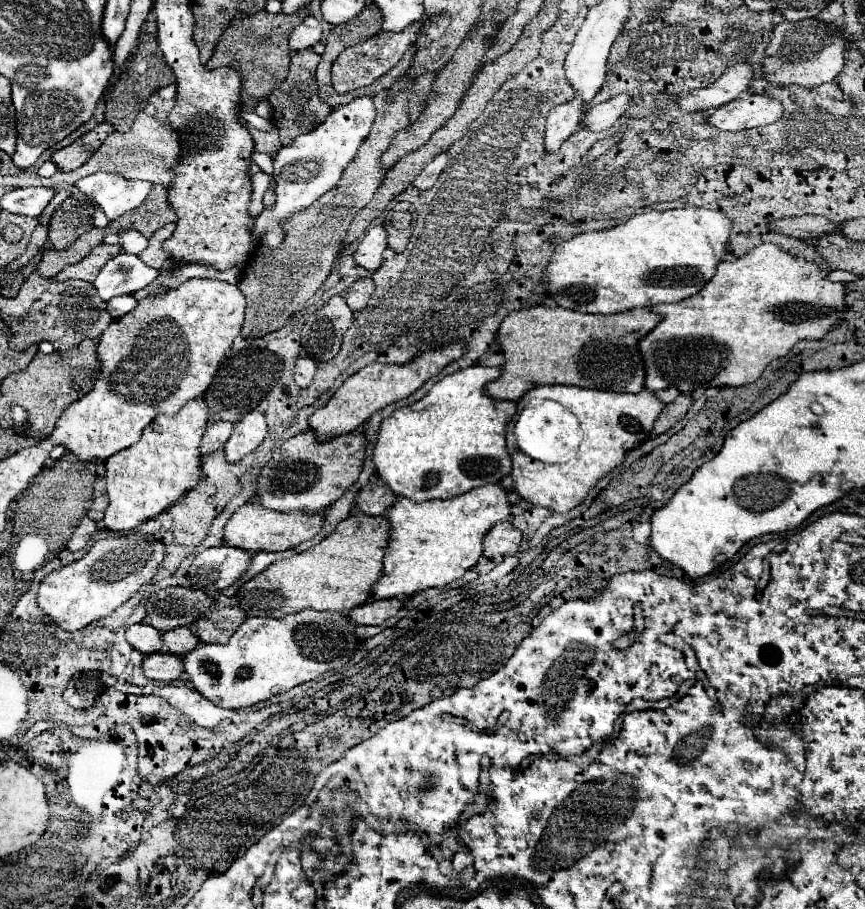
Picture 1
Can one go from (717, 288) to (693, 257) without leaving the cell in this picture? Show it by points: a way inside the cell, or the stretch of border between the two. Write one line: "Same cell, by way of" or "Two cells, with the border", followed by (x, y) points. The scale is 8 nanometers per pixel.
Two cells, with the border (650, 308), (656, 305), (666, 305), (666, 303), (682, 302), (685, 298), (698, 294), (707, 285), (707, 282), (714, 278), (718, 265), (725, 260)

